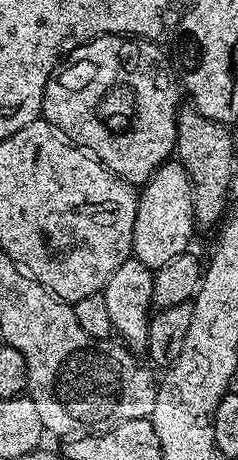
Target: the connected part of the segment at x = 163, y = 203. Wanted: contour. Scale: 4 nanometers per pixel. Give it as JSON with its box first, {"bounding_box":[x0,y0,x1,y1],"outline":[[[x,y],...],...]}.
{"bounding_box":[132,162,195,271],"outline":[[[164,162],[144,186],[140,187],[135,212],[135,232],[133,233],[132,257],[137,258],[150,270],[156,271],[167,260],[186,253],[189,241],[195,235],[193,205],[191,204],[191,180],[180,162]]]}

